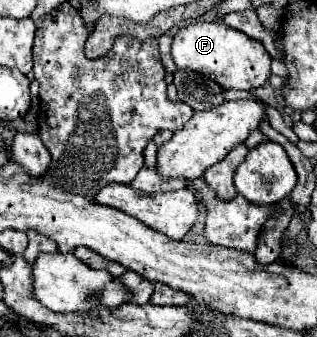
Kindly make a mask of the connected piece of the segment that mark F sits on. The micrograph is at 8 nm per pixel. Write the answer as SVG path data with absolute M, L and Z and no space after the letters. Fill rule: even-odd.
M194 23L182 27L174 35L172 59L178 69L192 69L196 73L212 77L222 89L256 89L268 83L272 71L272 57L264 45L256 39L250 39L246 33L236 31L224 23Z

